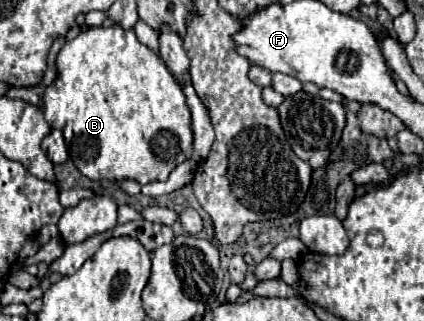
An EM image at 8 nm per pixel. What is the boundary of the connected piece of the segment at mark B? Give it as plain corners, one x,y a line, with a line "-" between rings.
93,27
87,31
81,31
75,39
67,41
59,55
57,55
57,79
43,91
43,109
45,109
45,119
53,129
59,129
65,137
67,149
69,149
69,157
71,161
77,165
77,169
93,179
93,181
121,181
121,179
135,179
141,185
149,183
149,181
167,181
169,173
183,163
185,159
191,157
193,153
193,135
191,135
191,123
189,123
189,107
185,103
185,93
181,89
181,85
177,83
177,79
169,73
169,69
165,67
165,63
159,59
157,53
153,53
149,47
145,47
143,43
139,43
137,35
133,29
129,31
121,31
121,27

